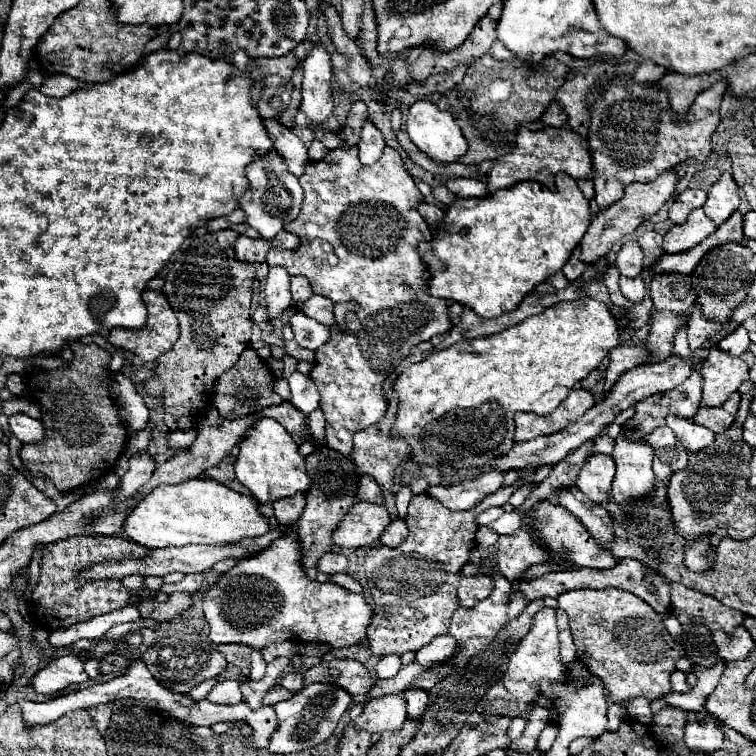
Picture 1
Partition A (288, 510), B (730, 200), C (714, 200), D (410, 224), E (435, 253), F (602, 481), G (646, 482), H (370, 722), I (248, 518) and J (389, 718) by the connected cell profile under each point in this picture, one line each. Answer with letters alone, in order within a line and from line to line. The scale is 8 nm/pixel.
A
B C
D
E
F
G
H J
I

